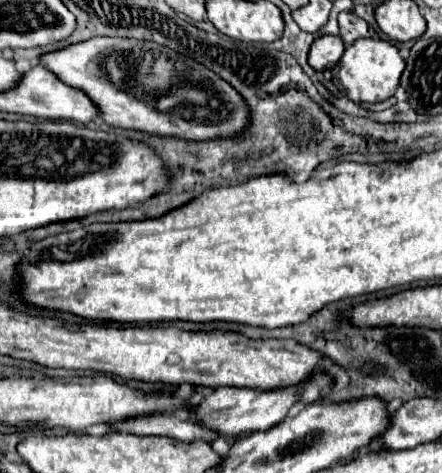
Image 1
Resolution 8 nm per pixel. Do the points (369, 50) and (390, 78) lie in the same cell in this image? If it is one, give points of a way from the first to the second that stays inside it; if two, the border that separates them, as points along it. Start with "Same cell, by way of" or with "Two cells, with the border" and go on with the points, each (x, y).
Same cell, by way of (367, 65)

